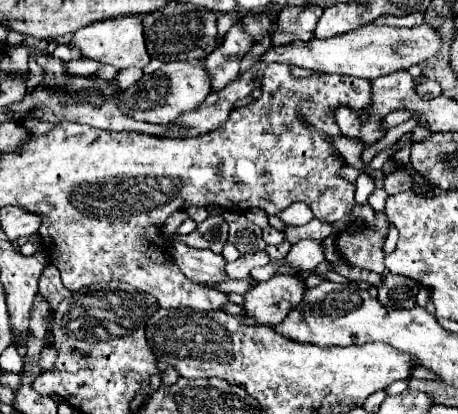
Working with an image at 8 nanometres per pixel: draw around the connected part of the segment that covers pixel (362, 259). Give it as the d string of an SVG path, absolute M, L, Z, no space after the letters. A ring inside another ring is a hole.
M376 214L376 228L370 228L366 224L362 226L352 224L344 232L340 232L338 252L352 266L382 274L386 270L382 252L386 234L388 234L388 218L384 214Z

